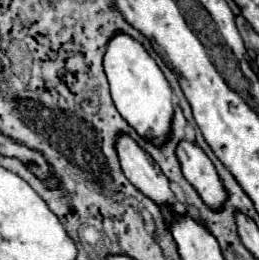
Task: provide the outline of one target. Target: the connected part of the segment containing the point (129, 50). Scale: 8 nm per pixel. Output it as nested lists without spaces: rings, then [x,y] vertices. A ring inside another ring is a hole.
[[[117,31],[109,43],[103,57],[105,75],[111,85],[111,97],[121,113],[121,117],[145,139],[153,143],[167,141],[169,129],[171,129],[171,117],[173,117],[173,103],[171,103],[171,87],[163,75],[163,71],[157,67],[155,59],[145,51],[145,47],[133,39],[131,35]]]

